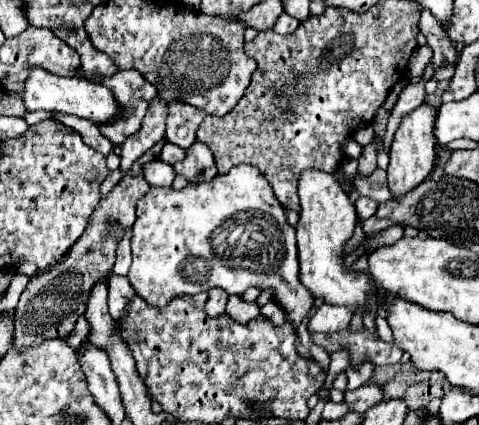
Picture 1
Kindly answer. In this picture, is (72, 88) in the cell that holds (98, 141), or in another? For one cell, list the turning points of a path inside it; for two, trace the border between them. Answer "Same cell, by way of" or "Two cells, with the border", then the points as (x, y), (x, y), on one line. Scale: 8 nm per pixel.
Two cells, with the border (53, 113), (77, 116), (78, 118), (89, 120), (90, 122), (93, 122), (94, 124), (97, 124), (100, 127)

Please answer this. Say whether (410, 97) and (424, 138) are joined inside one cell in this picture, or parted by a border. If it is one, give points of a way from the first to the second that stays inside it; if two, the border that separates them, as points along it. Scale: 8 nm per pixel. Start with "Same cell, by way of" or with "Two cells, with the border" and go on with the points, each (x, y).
Two cells, with the border (388, 150), (394, 141), (394, 134), (396, 134), (396, 130), (400, 127), (402, 118), (426, 101)

